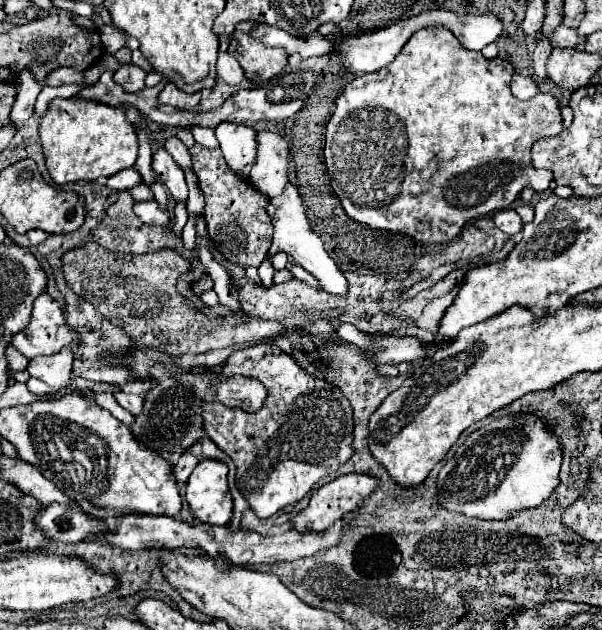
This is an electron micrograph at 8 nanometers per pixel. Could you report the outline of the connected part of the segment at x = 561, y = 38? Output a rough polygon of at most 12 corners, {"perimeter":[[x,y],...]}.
{"perimeter":[[564,21],[552,35],[552,47],[576,47],[584,43]]}

